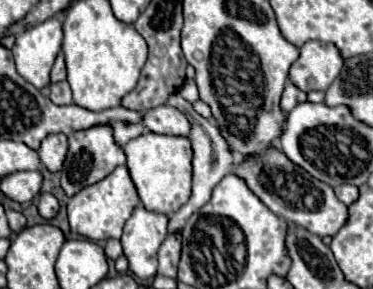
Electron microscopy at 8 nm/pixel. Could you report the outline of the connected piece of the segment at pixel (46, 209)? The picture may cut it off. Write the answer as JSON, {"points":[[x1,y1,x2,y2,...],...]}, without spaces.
{"points":[[42,193,40,199,38,199,38,211,40,211,42,217,52,219,58,213,58,201,56,201,56,197,50,195,50,193]]}

